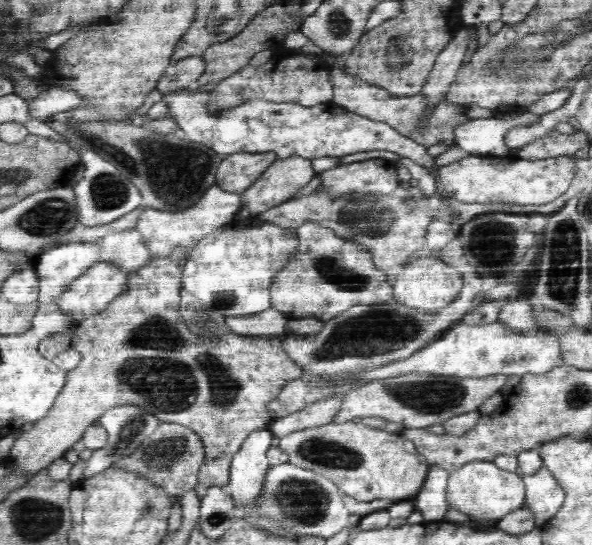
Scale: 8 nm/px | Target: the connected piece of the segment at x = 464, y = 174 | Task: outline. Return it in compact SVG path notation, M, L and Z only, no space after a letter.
M471 155L448 166L441 166L439 177L450 198L459 202L545 204L569 190L570 182L575 177L575 168L571 160L563 157L533 161L508 156Z

